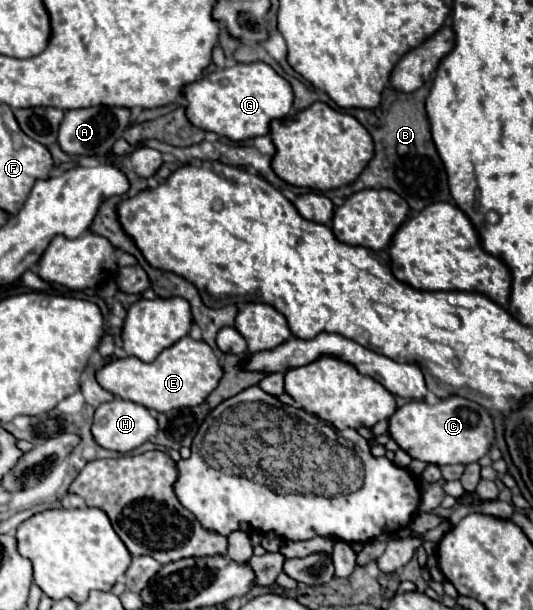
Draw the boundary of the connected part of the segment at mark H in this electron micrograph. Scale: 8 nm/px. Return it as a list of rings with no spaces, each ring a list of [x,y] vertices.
[[[113,399],[113,401],[103,403],[95,409],[91,435],[103,449],[127,453],[127,451],[133,451],[135,447],[139,447],[141,443],[149,441],[155,433],[157,433],[157,419],[143,405],[137,405],[133,401]]]

